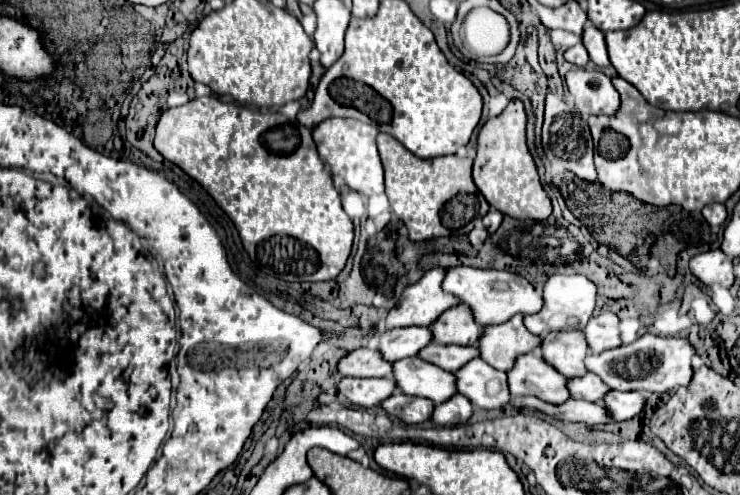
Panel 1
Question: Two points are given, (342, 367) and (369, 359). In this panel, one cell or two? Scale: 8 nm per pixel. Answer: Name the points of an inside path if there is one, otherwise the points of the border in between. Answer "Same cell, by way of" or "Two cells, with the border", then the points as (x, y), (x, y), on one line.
Same cell, by way of (355, 355)

